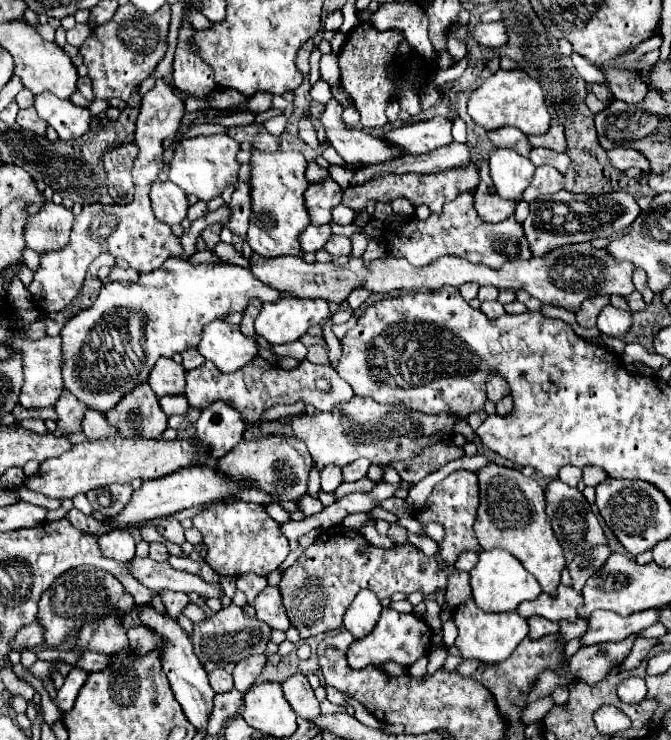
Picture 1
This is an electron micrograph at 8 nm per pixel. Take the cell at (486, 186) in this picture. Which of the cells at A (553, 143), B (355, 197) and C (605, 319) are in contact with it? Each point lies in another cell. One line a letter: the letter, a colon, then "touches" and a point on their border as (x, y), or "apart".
A: apart
B: touches (478, 177)
C: apart

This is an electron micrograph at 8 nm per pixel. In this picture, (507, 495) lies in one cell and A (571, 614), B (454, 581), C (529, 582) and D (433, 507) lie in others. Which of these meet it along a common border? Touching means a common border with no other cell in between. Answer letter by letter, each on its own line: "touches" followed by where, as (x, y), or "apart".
A: touches (552, 595)
B: apart
C: touches (519, 561)
D: touches (476, 511)

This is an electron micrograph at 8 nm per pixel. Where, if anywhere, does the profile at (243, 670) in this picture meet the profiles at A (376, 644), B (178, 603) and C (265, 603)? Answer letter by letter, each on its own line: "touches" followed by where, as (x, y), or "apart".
A: apart
B: apart
C: apart

